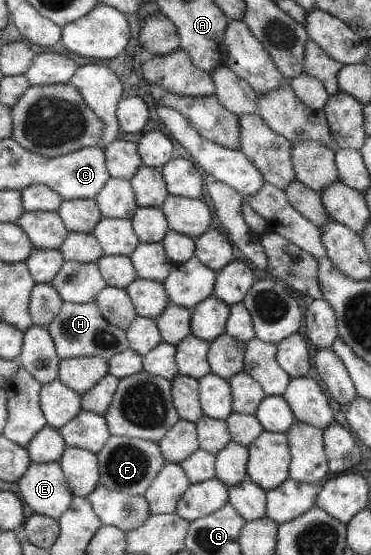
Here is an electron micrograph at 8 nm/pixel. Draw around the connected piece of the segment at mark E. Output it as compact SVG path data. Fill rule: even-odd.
M60 461L32 462L17 483L19 494L33 513L57 520L70 509L76 496Z

